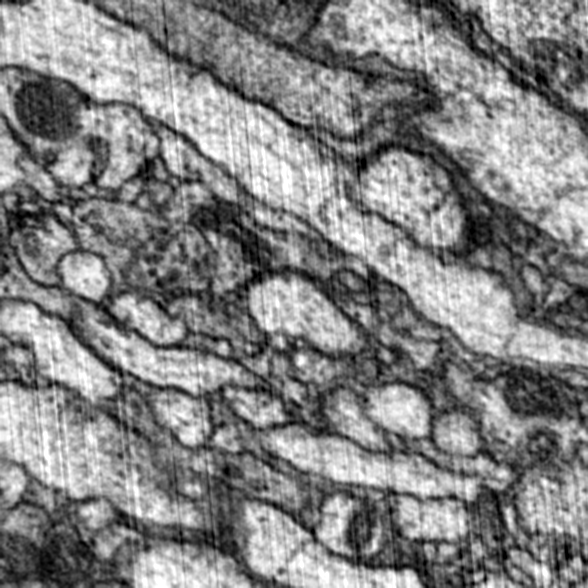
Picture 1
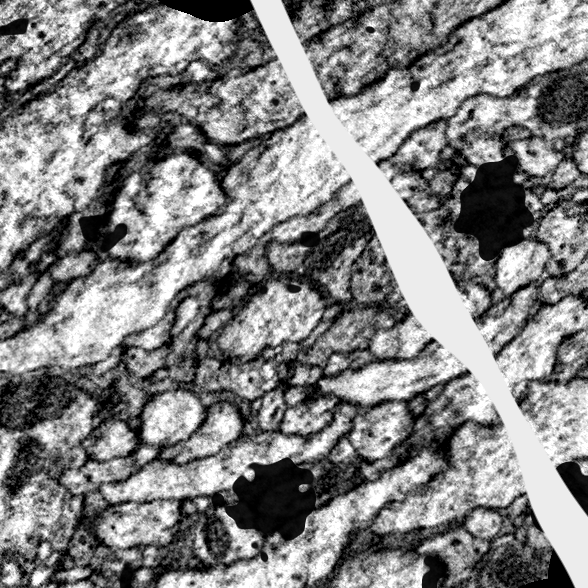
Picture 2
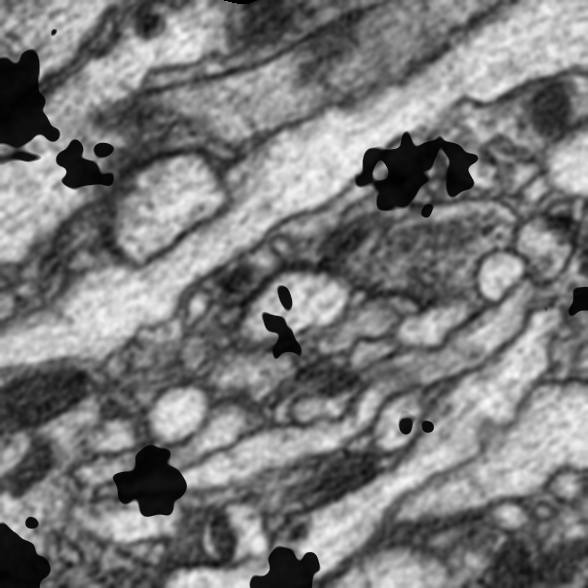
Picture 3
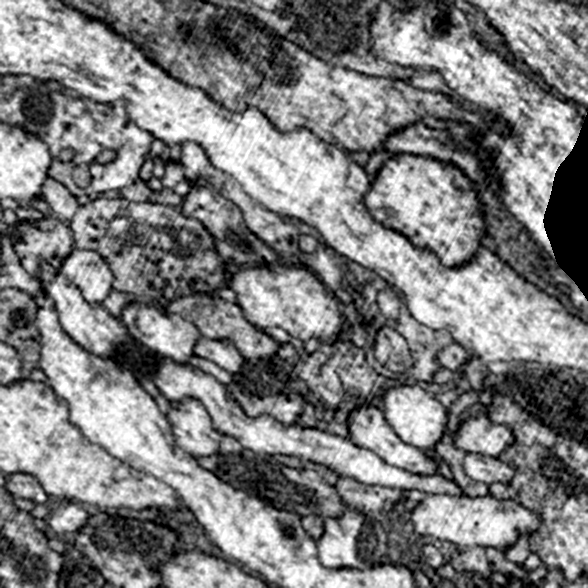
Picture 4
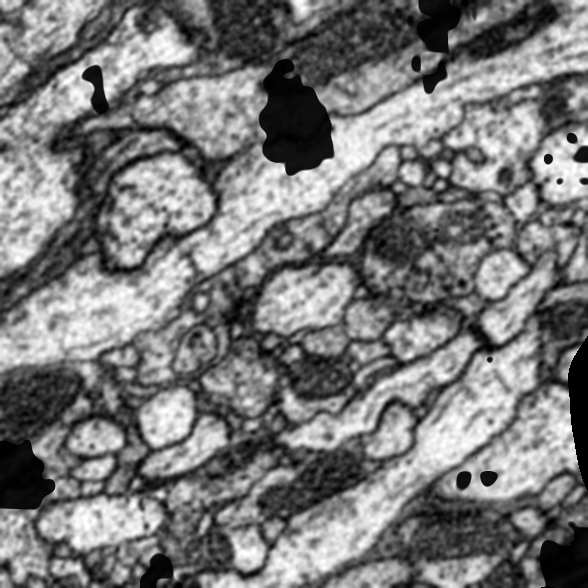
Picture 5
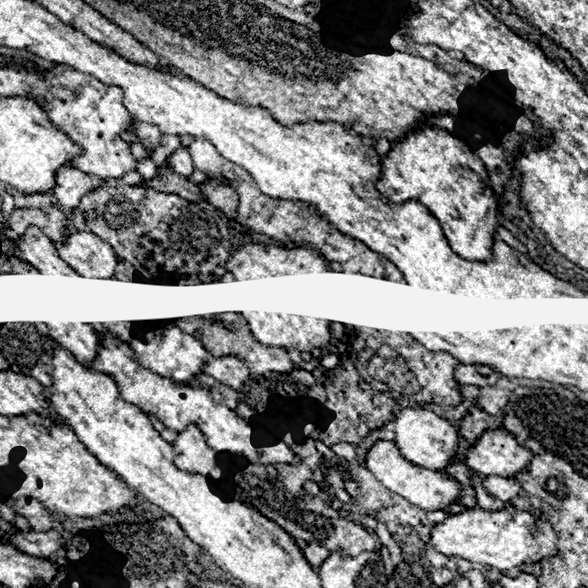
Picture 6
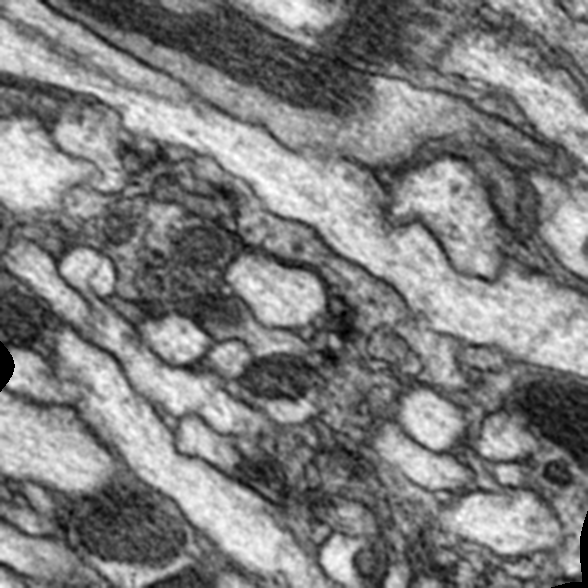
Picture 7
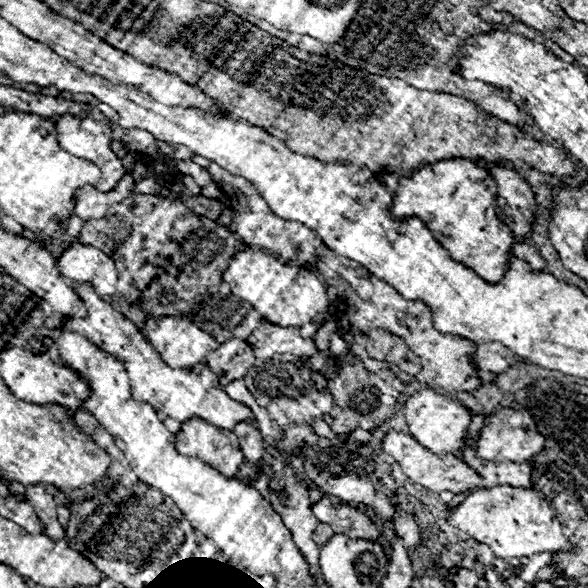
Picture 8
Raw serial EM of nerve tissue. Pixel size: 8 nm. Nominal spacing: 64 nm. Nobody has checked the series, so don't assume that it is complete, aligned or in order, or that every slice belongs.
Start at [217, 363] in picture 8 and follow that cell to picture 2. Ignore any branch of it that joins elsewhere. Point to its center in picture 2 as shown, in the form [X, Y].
[335, 364]

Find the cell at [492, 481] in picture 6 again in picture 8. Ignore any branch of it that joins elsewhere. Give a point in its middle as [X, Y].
[519, 474]

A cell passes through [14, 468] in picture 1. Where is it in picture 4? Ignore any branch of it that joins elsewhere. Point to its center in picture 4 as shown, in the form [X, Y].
[21, 484]

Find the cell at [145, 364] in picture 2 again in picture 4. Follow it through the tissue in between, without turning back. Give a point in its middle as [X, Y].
[452, 358]

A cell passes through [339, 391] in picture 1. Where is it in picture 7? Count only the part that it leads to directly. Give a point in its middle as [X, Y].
[435, 472]

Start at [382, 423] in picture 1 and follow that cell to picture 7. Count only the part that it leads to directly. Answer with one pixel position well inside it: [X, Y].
[436, 422]

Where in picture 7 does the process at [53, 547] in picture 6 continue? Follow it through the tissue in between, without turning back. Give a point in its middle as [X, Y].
[36, 525]

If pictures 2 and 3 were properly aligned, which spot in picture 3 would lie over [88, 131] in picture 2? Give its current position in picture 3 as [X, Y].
[103, 123]

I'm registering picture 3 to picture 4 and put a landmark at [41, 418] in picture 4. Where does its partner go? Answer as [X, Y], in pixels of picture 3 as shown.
[546, 418]

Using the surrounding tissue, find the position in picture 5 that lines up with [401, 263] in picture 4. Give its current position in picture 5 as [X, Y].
[186, 263]

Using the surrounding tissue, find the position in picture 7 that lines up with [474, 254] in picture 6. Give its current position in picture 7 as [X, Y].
[474, 270]

